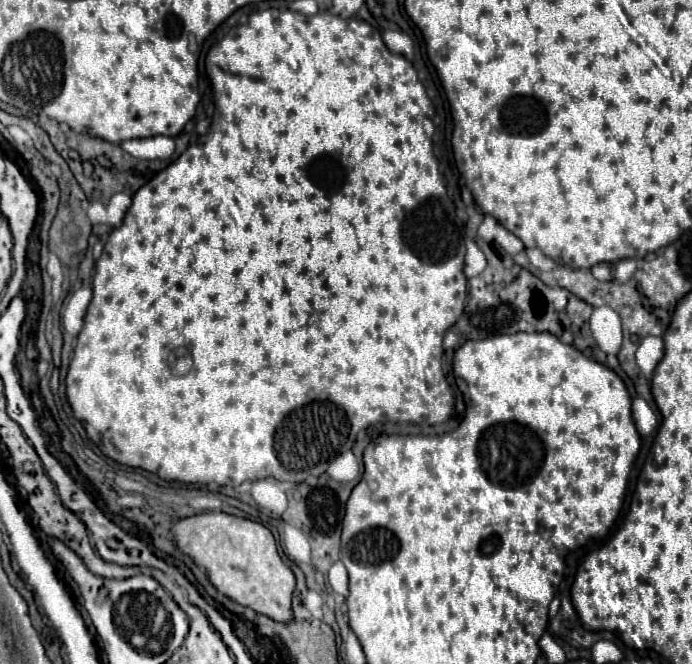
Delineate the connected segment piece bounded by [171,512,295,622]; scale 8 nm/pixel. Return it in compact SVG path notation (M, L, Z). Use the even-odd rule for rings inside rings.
M203 512L189 518L179 518L171 532L177 548L181 548L181 552L185 552L199 568L207 572L207 578L221 594L277 622L287 622L291 618L295 576L281 560L269 528L225 512Z

